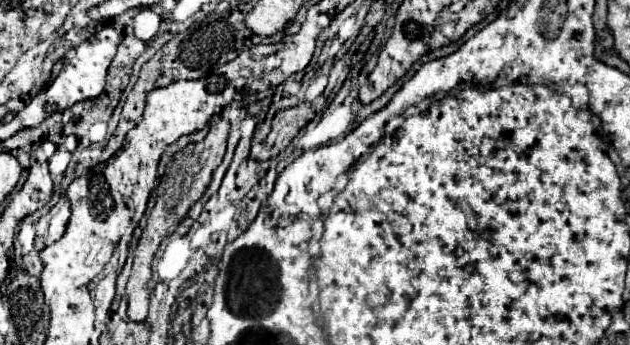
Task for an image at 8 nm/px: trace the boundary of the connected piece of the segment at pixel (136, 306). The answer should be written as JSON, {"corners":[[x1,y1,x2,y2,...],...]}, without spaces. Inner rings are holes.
{"corners":[[219,119,215,125,211,125,207,137,199,143,189,145,187,149,177,151,171,161,167,163,165,175,161,177,161,183,157,187,157,201,155,207,151,209,151,215,147,219,147,227,135,247,135,261,133,261,133,273,129,277,127,283,127,317,131,321,145,321,147,317,147,307,149,307,149,281,151,281,151,261,155,251,159,249,161,241,165,237,169,237,177,225,185,219,187,211,191,209,191,205,201,199,201,195,205,193,205,189,211,183,211,173,215,167,219,167,223,155,225,155,225,147,227,147,227,135,229,135,229,121]]}

